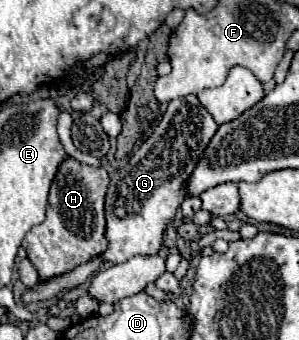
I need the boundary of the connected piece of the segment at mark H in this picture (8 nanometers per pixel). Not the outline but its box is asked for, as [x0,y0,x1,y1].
[22,157,108,279]

